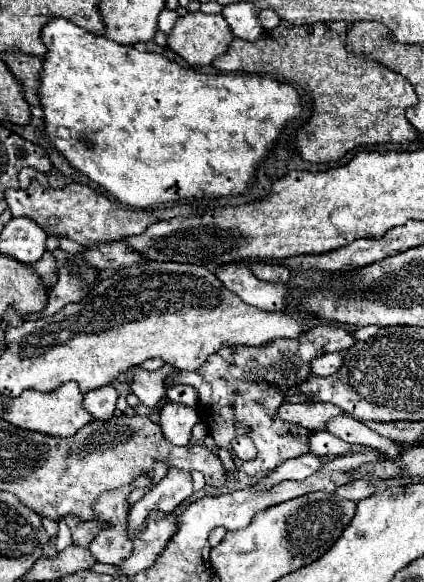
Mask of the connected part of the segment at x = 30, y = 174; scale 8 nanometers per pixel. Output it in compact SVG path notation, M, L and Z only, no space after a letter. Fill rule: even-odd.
M24 167L24 169L20 171L20 175L18 175L18 181L20 181L20 187L22 187L22 189L26 189L26 187L30 185L30 181L32 181L32 179L40 181L42 185L48 185L46 175L44 175L44 173L40 173L40 171L36 171L36 169L32 169L32 167Z

